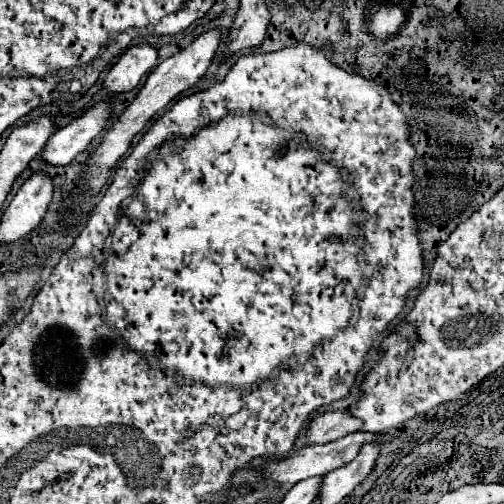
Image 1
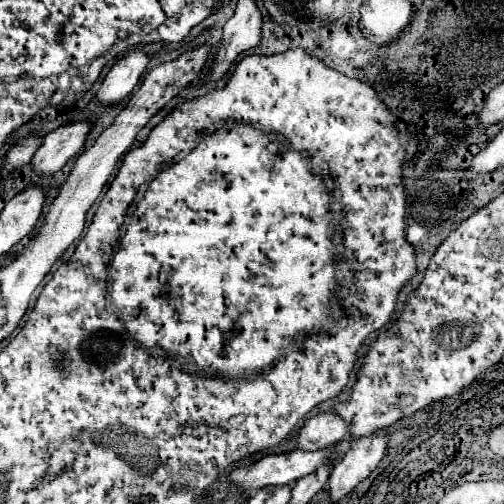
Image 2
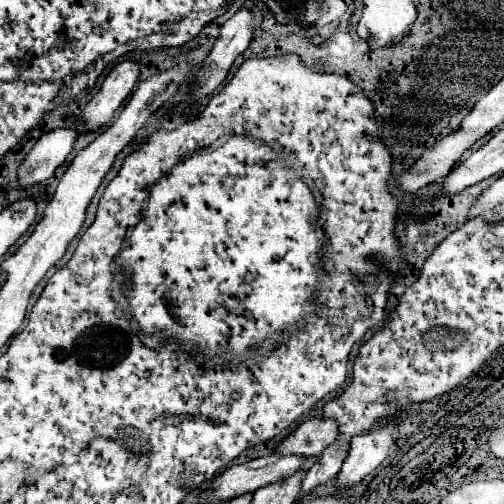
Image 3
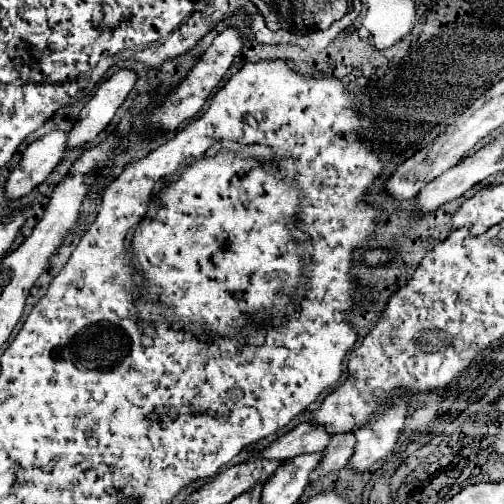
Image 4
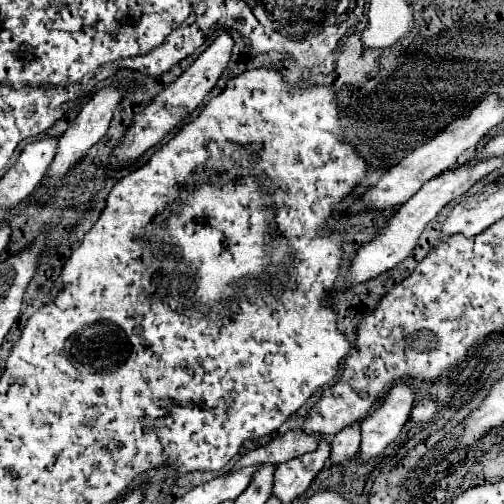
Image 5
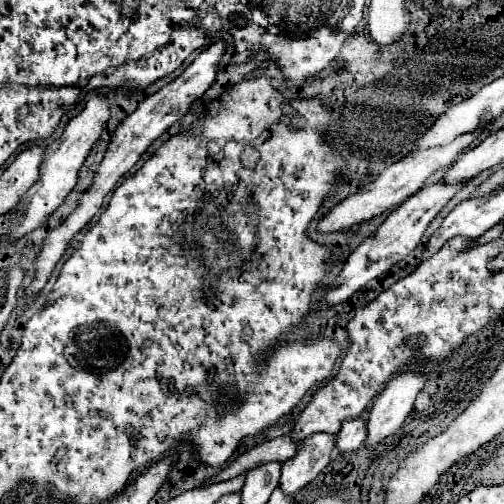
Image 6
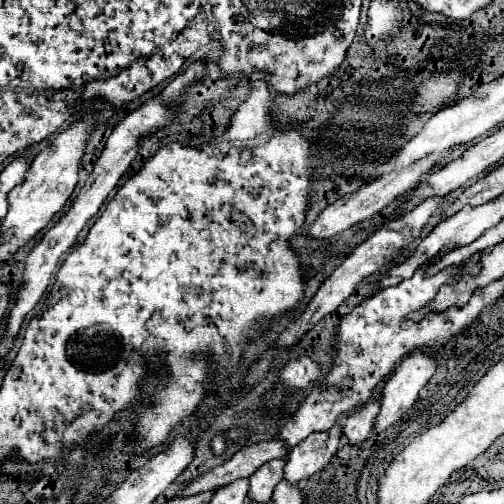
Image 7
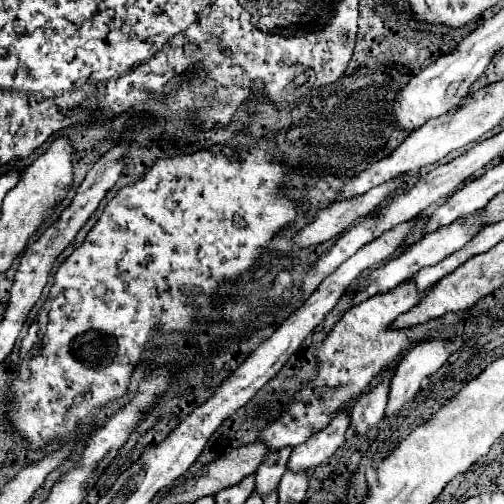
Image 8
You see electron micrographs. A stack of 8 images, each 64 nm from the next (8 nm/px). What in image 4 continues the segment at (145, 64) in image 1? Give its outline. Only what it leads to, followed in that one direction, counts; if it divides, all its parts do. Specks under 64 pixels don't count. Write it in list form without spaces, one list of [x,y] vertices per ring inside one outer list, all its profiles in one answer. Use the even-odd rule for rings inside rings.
[[[122,68],[100,84],[90,102],[82,108],[74,128],[68,134],[68,148],[88,144],[112,122],[118,106],[128,98],[136,84],[136,72]]]

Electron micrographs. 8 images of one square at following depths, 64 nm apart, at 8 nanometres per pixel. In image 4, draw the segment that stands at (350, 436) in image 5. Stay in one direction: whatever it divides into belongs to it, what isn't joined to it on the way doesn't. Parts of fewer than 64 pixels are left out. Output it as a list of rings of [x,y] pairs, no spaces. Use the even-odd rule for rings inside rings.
[[[352,432],[350,434],[334,434],[330,438],[330,444],[326,446],[326,450],[322,454],[322,460],[316,466],[312,478],[324,478],[330,472],[342,470],[348,464],[352,452],[354,452],[352,450],[354,448],[354,442],[356,440],[354,440],[354,434]]]

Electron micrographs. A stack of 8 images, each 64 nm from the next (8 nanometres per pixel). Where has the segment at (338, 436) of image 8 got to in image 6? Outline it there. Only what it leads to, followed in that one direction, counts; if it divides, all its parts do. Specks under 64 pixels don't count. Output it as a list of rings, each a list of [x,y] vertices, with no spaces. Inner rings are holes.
[[[312,434],[302,440],[298,454],[282,464],[282,476],[278,488],[286,496],[294,496],[308,482],[312,482],[330,462],[336,436],[330,434]]]

